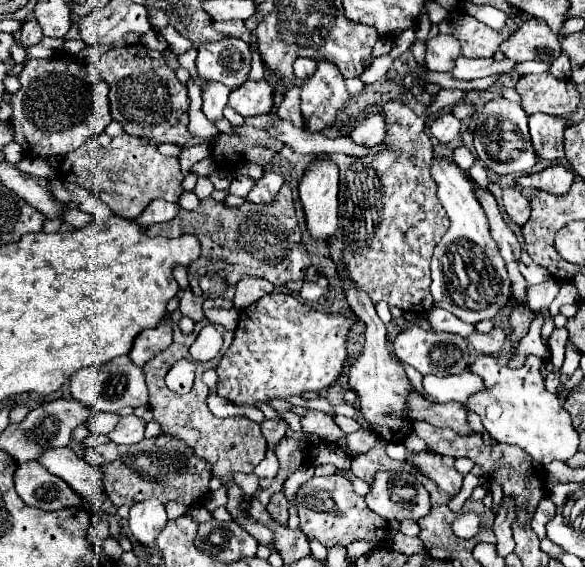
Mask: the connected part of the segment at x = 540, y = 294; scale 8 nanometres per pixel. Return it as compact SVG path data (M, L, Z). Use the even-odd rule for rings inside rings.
M541 283L535 287L527 289L527 299L525 299L525 309L529 313L541 313L543 309L547 309L555 297L559 293L559 283Z

